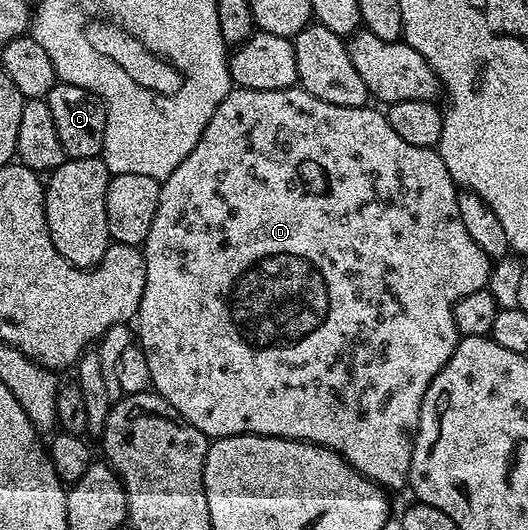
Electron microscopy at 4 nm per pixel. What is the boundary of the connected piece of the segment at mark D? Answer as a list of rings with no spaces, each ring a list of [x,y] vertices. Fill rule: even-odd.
[[[301,86],[285,87],[282,91],[257,91],[240,87],[231,89],[220,101],[216,113],[212,113],[212,121],[204,129],[200,141],[196,141],[196,149],[176,165],[176,169],[161,184],[162,192],[156,209],[156,217],[152,217],[152,229],[148,229],[148,237],[144,244],[146,256],[146,280],[144,281],[144,297],[140,297],[140,305],[136,316],[136,339],[142,348],[144,357],[148,357],[148,373],[153,390],[163,395],[172,406],[183,415],[200,433],[204,433],[211,440],[223,439],[229,435],[271,435],[281,439],[299,439],[305,443],[315,443],[321,447],[332,449],[338,455],[343,455],[364,477],[391,492],[405,488],[410,481],[410,466],[414,452],[414,432],[418,430],[418,418],[424,401],[424,393],[428,393],[428,385],[448,365],[452,353],[456,349],[460,338],[454,324],[454,306],[460,297],[468,297],[468,293],[476,293],[487,286],[490,279],[492,261],[468,237],[468,229],[464,229],[464,221],[460,221],[458,208],[458,192],[454,179],[448,173],[448,165],[439,157],[437,150],[408,145],[404,137],[396,134],[396,129],[386,120],[381,110],[373,111],[373,106],[345,107],[344,105],[328,105],[328,101],[320,101],[320,97],[312,97],[312,93],[302,90]]]

